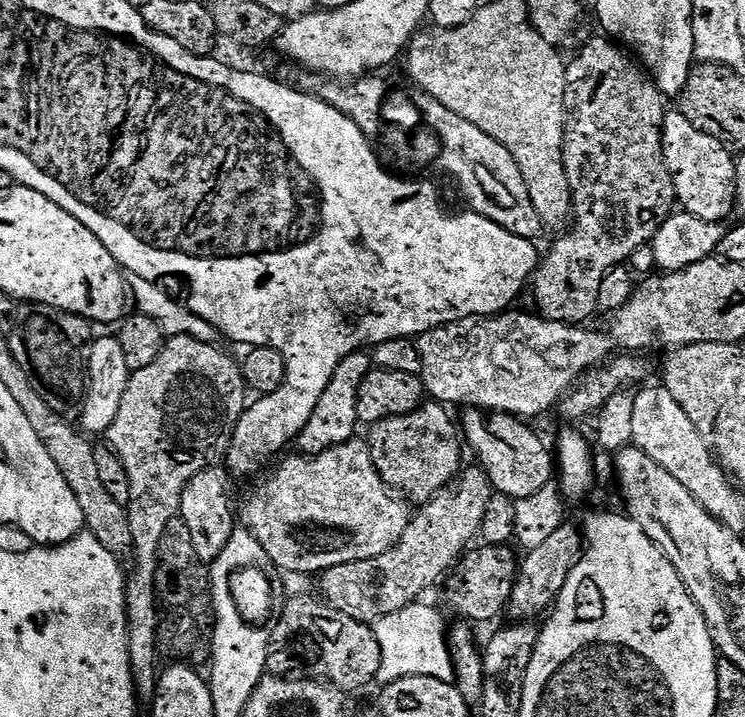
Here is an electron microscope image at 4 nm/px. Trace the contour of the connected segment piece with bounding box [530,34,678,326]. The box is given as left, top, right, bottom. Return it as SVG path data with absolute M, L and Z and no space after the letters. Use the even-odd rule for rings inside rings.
M596 34L593 40L581 46L580 53L568 64L564 169L572 191L574 219L561 235L565 236L560 241L557 239L548 256L543 257L530 284L531 291L536 291L535 311L546 320L580 326L592 315L597 315L598 290L608 272L616 265L631 261L634 250L651 245L660 227L678 208L674 182L662 150L666 97L647 71L623 50L611 39Z

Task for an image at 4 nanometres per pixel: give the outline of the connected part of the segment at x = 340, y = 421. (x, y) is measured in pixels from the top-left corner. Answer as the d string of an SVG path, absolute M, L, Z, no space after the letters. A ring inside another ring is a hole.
M361 350L350 354L334 370L334 378L330 378L330 386L318 398L318 406L314 406L314 414L310 414L310 422L306 422L300 435L296 437L294 444L303 455L316 456L320 452L330 450L339 444L345 444L347 440L353 439L357 435L356 428L360 424L358 418L358 386L362 386L362 378L371 372L374 365L371 355L367 351Z

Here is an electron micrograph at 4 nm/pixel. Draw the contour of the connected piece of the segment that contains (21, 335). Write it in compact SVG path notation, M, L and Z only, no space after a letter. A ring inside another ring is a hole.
M24 302L19 305L8 345L18 358L18 366L26 370L34 390L60 416L76 418L81 415L88 395L90 377L88 357L94 339L93 325L82 316L75 316L54 306Z

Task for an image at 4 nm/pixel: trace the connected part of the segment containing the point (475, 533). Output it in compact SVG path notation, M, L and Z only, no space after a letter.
M465 467L438 494L419 505L420 513L409 519L400 533L400 541L386 550L386 554L330 566L319 573L319 595L324 603L358 622L375 625L376 621L417 603L427 588L439 585L479 537L486 506L494 495L490 478L483 468L471 467Z

